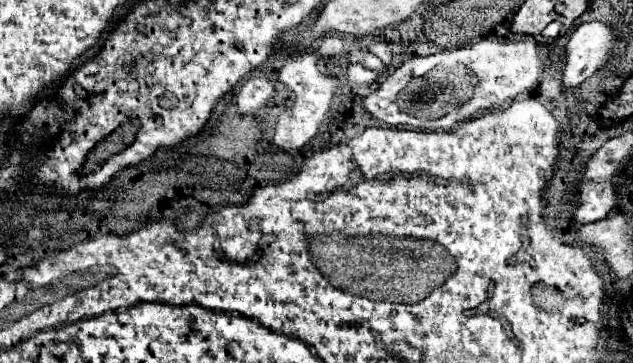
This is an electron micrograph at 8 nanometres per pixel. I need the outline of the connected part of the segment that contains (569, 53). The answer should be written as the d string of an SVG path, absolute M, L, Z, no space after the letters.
M599 21L583 23L575 29L571 39L565 45L565 67L563 67L563 85L565 87L577 87L585 79L589 79L597 69L601 69L607 63L607 53L615 45L615 35L609 25L601 25Z

